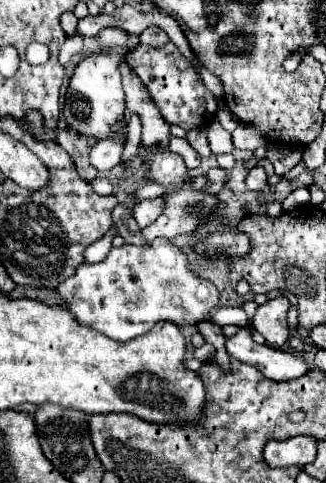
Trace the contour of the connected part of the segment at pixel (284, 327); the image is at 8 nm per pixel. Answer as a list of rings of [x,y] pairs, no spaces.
[[[284,296],[272,298],[266,304],[258,306],[256,314],[252,316],[252,328],[258,330],[268,344],[272,346],[284,346],[290,338],[290,328],[286,322],[290,302]]]

